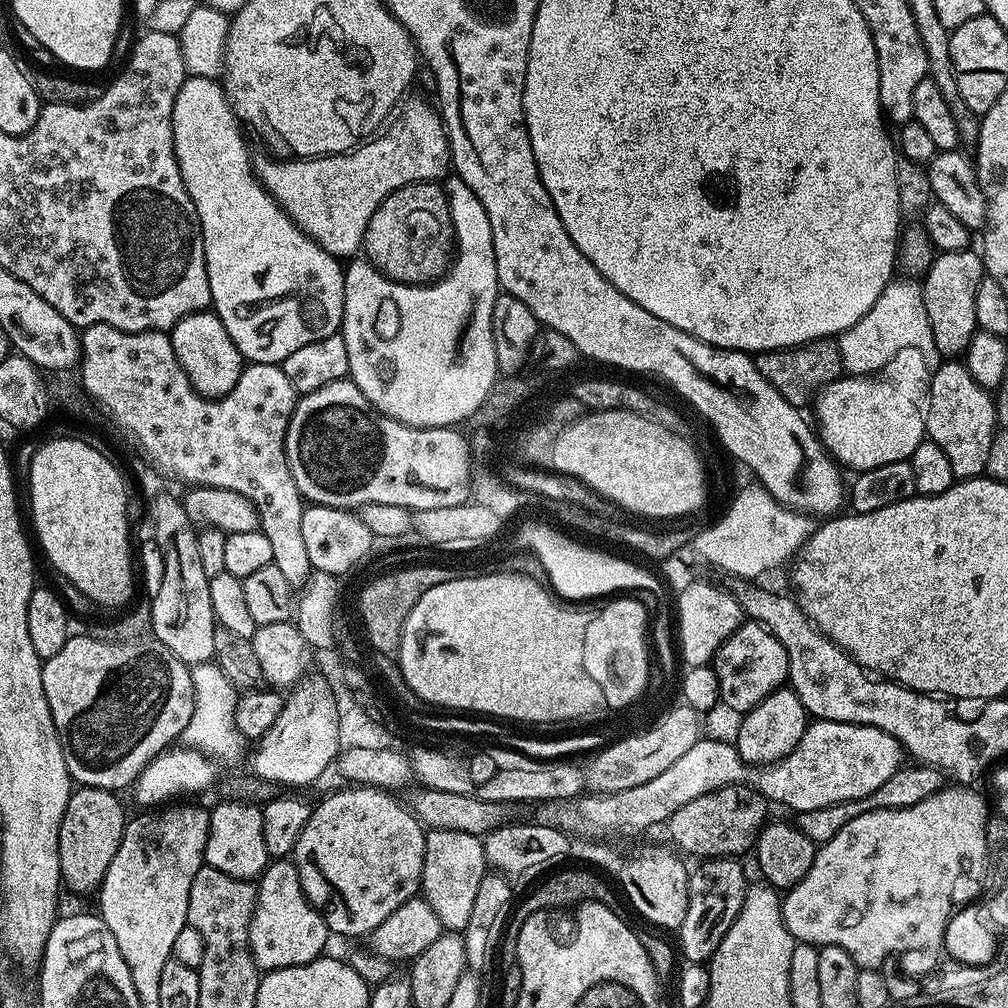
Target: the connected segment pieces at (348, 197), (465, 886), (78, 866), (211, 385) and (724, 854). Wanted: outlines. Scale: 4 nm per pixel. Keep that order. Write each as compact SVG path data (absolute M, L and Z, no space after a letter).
M406 104L400 116L400 128L381 131L351 152L255 161L256 178L276 200L277 207L315 244L334 257L352 258L361 251L367 223L388 195L407 184L436 182L449 175L448 132L439 111L433 105L431 108L428 104Z
M431 830L425 835L420 892L430 910L438 916L441 929L456 934L466 926L466 922L470 922L470 910L474 910L474 897L478 894L478 885L485 874L484 842L481 837L474 834L462 834L462 830Z
M77 787L66 806L62 830L58 834L58 858L63 887L72 892L92 892L99 889L110 862L114 862L126 823L124 808L115 791L106 788Z
M215 311L195 312L182 318L170 329L170 335L174 354L191 382L193 392L200 396L219 398L234 390L238 378L245 370L246 361L238 346L234 346L230 334L226 334L226 326L222 326Z
M731 784L725 788L714 790L710 794L702 794L694 798L694 802L686 802L682 810L678 810L666 821L666 829L688 852L693 852L699 858L740 858L743 852L753 851L756 839L764 825L769 823L768 808L770 801L757 788L747 784Z

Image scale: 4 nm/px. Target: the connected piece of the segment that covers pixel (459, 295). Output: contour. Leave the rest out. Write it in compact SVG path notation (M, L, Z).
M455 174L449 175L446 180L446 191L448 195L448 204L450 210L450 218L452 219L452 226L455 232L455 247L458 251L455 253L454 263L451 265L450 273L437 282L431 283L429 286L413 286L411 284L401 284L398 281L390 280L384 276L379 269L375 268L364 258L356 258L351 261L352 265L347 265L344 268L344 317L340 323L339 335L344 337L346 342L346 356L349 358L349 366L347 375L358 386L358 390L368 399L369 405L375 411L379 412L381 416L389 416L391 420L396 420L399 424L408 424L412 428L446 428L449 426L460 426L460 423L469 416L475 417L477 411L482 406L483 400L490 392L493 383L498 379L498 369L496 367L496 347L494 346L494 334L492 333L492 315L494 314L494 302L497 296L501 295L502 289L500 287L500 279L498 278L498 266L494 262L494 234L490 230L490 218L486 218L486 210L482 206L482 202L478 202L478 194L474 194L474 190L470 190L470 186L466 186L466 182L462 182L462 178Z

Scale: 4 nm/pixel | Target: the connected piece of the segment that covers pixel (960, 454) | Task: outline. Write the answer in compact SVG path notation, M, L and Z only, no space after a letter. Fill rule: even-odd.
M963 362L941 363L931 373L926 436L936 443L942 454L946 454L950 470L957 481L974 480L987 473L990 450L996 437L996 402L989 389L974 382Z

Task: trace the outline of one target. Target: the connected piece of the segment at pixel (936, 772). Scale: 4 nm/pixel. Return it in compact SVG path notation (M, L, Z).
M921 762L912 765L914 765L913 768L902 766L897 772L890 774L890 778L886 778L886 782L882 782L882 786L878 786L878 790L874 790L874 794L870 794L866 798L838 802L834 806L818 806L818 810L806 810L799 813L794 820L796 829L802 834L806 834L806 838L816 841L817 845L825 844L827 840L834 838L834 834L838 834L838 830L842 830L842 826L846 826L846 822L854 822L854 818L858 818L862 814L883 808L914 806L918 802L922 802L922 798L930 798L930 794L945 787L945 769L937 767L935 764Z

